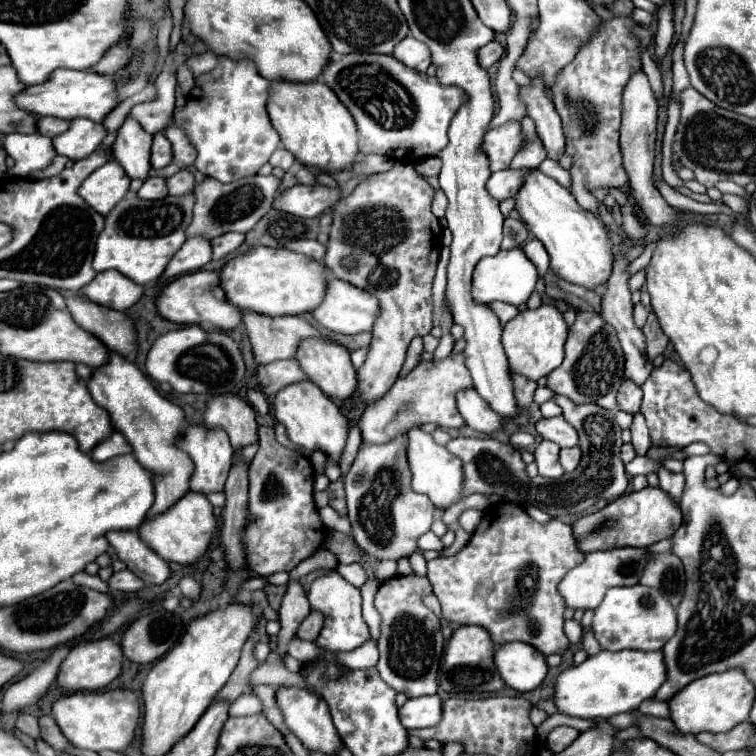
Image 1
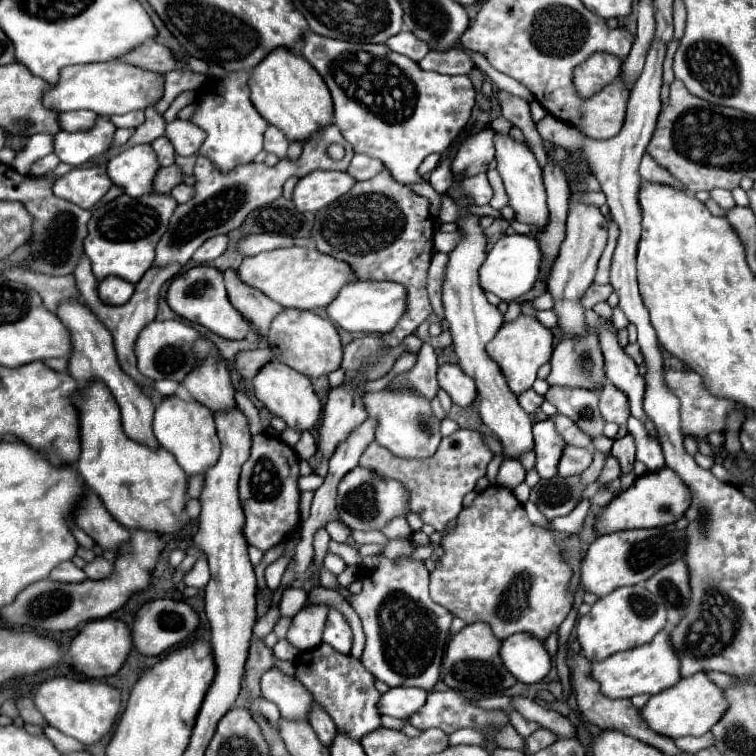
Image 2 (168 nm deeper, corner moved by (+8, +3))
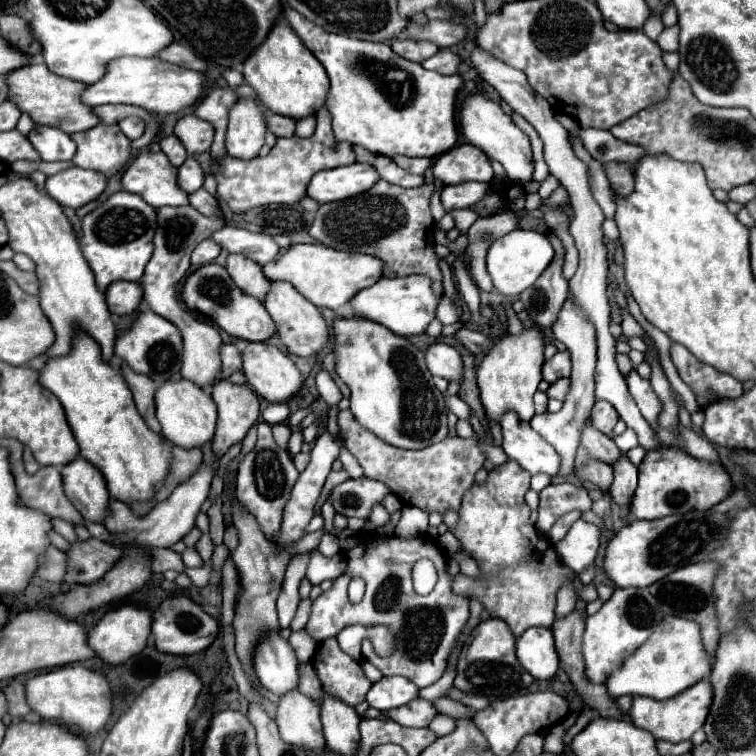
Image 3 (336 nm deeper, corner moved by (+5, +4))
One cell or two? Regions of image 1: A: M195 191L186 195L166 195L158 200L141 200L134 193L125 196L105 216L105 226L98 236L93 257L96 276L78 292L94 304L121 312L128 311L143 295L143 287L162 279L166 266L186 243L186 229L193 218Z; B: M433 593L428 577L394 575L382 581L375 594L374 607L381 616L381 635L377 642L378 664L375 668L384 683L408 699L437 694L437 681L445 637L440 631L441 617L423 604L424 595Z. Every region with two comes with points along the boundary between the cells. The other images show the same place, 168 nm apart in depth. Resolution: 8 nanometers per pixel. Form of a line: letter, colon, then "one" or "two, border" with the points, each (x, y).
A: two, border (96, 273), (110, 268), (121, 272), (135, 283), (143, 286)
B: one

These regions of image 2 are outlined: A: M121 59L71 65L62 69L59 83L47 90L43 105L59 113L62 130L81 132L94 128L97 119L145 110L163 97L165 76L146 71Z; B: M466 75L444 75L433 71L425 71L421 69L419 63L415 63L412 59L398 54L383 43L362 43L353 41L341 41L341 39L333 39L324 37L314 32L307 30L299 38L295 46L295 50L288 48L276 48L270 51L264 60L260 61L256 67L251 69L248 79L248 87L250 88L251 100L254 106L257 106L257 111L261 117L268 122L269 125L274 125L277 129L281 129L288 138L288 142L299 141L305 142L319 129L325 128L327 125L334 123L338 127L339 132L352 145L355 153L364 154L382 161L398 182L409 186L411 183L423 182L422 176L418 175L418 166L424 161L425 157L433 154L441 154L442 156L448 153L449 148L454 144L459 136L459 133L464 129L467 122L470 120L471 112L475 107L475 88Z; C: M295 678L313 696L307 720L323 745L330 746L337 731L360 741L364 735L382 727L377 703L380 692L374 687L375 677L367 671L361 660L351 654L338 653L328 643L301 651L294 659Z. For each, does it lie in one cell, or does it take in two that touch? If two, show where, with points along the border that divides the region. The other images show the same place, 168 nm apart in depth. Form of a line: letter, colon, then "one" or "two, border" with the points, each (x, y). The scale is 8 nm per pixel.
A: two, border (59, 114), (68, 110), (89, 109), (101, 115)
B: two, border (294, 51), (311, 65), (325, 83), (330, 94), (333, 122)
C: two, border (313, 700), (322, 706), (333, 720), (337, 730)

